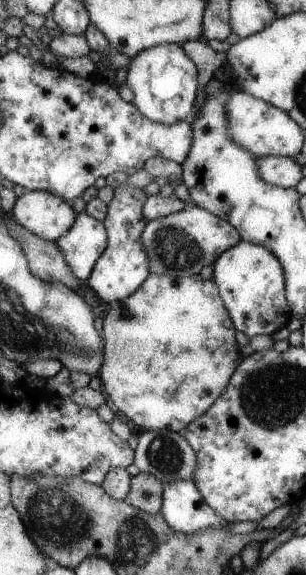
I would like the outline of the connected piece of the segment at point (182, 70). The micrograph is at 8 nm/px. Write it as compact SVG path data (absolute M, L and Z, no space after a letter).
M163 44L145 49L131 59L127 67L127 87L133 92L131 102L137 111L159 125L175 125L181 121L190 121L196 111L197 67L185 54L184 49L176 44Z

